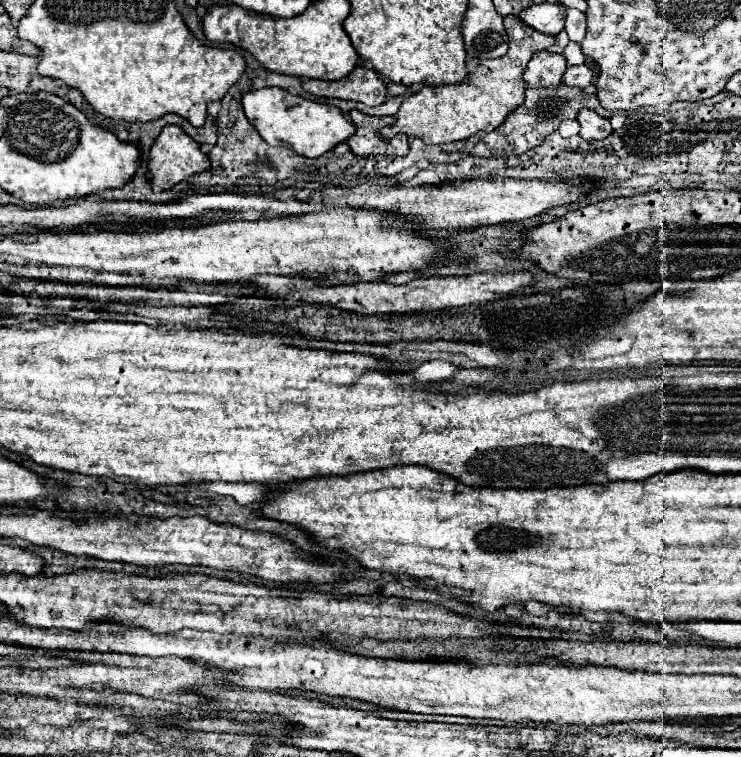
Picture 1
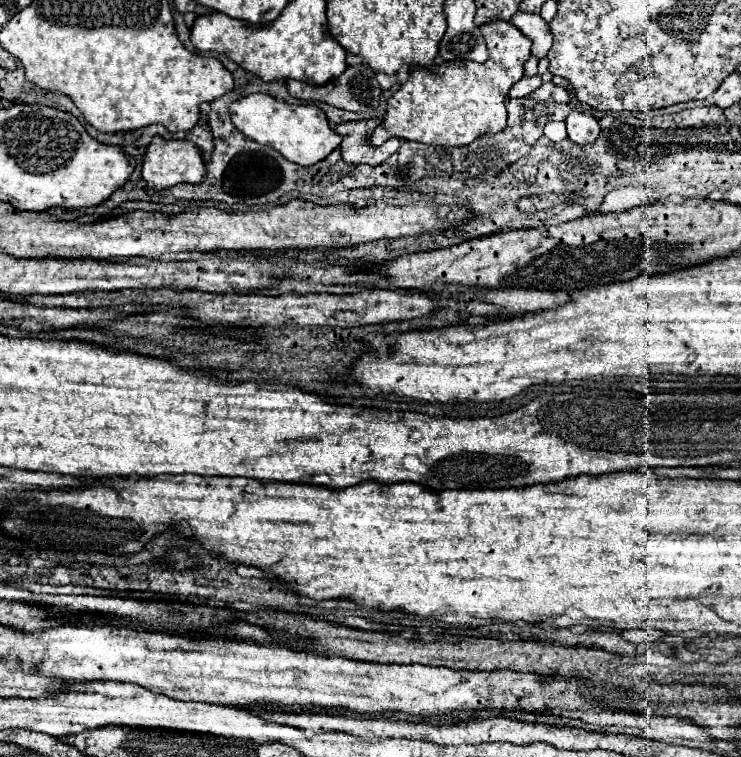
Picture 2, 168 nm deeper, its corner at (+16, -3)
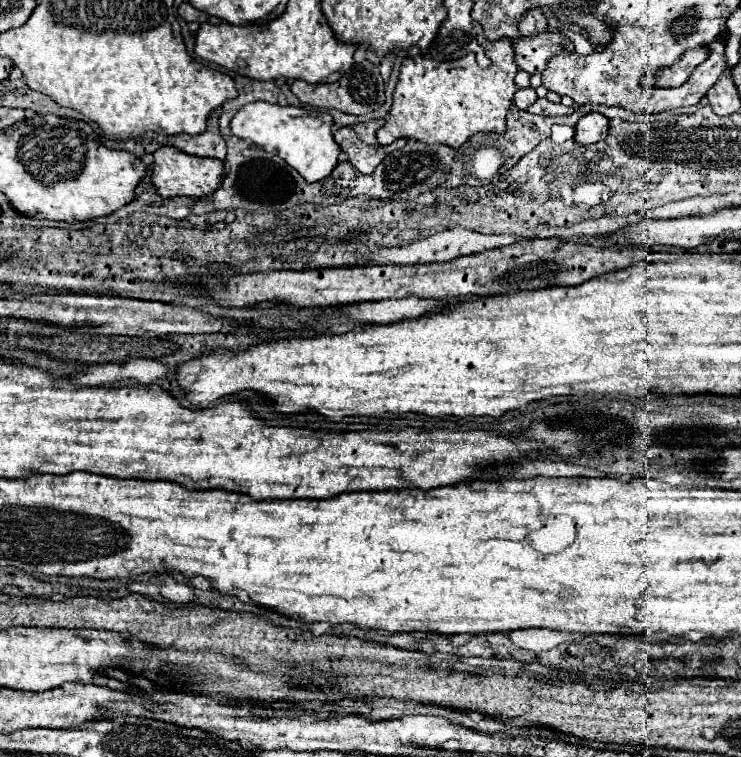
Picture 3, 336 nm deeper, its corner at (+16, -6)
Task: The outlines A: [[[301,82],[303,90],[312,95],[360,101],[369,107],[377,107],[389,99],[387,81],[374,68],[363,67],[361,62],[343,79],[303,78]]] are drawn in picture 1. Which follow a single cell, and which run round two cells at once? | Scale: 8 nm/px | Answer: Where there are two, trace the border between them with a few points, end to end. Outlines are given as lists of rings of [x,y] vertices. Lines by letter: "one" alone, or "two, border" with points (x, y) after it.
A: one

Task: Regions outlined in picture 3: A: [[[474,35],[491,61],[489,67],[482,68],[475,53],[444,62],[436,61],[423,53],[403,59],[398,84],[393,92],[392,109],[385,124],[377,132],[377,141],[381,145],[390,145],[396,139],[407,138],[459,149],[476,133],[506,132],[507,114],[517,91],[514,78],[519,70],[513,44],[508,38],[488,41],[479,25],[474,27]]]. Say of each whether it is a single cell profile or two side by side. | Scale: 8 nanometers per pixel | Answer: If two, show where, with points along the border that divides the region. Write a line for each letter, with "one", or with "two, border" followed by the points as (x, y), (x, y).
A: one

